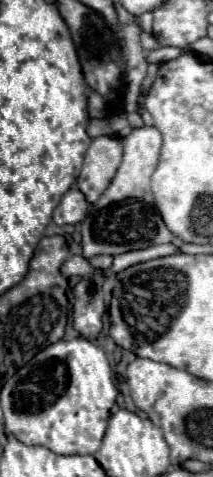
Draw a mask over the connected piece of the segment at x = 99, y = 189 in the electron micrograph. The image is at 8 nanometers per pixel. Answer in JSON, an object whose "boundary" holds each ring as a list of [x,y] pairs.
{"boundary":[[[107,136],[93,138],[83,160],[81,174],[77,178],[77,188],[83,192],[87,202],[97,202],[105,188],[111,184],[119,164],[121,164],[123,148],[121,140],[113,140]]]}

